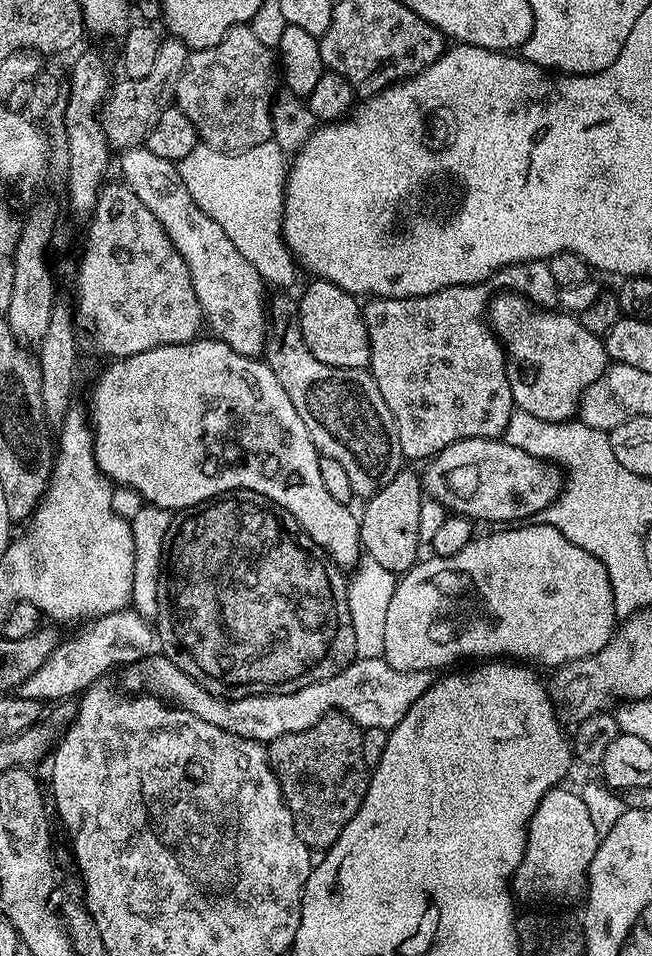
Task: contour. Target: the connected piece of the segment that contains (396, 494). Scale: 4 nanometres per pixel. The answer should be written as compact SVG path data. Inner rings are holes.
M401 469L382 490L369 497L359 517L360 542L367 557L397 576L408 572L416 564L420 558L418 552L422 549L419 526L424 501L423 483L417 473L415 475L409 470Z

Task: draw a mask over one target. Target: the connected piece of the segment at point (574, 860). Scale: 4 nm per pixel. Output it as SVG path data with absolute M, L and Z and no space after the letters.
M565 786L551 788L534 810L532 821L528 824L526 850L522 854L522 862L518 870L512 875L510 891L517 901L525 900L528 906L544 906L549 900L552 904L572 904L583 901L588 891L588 871L590 862L594 862L594 854L598 850L602 837L590 819L586 806L582 803L579 791L572 792Z

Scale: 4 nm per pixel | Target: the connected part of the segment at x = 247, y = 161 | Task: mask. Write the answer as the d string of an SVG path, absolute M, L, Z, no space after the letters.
M267 140L245 152L220 152L217 148L197 146L194 150L190 150L190 154L186 154L184 160L179 161L178 167L182 174L182 182L186 182L186 190L190 190L190 194L196 200L196 205L206 214L210 214L210 218L214 218L214 222L218 222L218 226L222 226L222 230L226 230L226 238L230 238L230 242L234 242L234 246L238 246L238 254L242 254L242 258L246 258L250 262L250 266L254 266L254 270L258 270L258 274L264 279L265 285L277 284L280 287L277 289L284 290L287 289L284 288L287 284L295 282L298 264L292 251L288 249L288 244L284 241L284 181L288 179L290 164L286 159L286 153L276 145L275 140Z

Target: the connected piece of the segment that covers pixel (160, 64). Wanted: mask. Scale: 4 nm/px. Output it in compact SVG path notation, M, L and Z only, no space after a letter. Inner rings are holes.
M175 38L161 39L158 46L158 59L146 78L120 81L111 85L108 99L100 108L102 130L106 134L109 145L113 149L123 150L143 145L147 141L150 130L158 118L162 118L162 110L166 110L176 99L178 78L182 78L182 70L186 66L190 55L188 47Z

